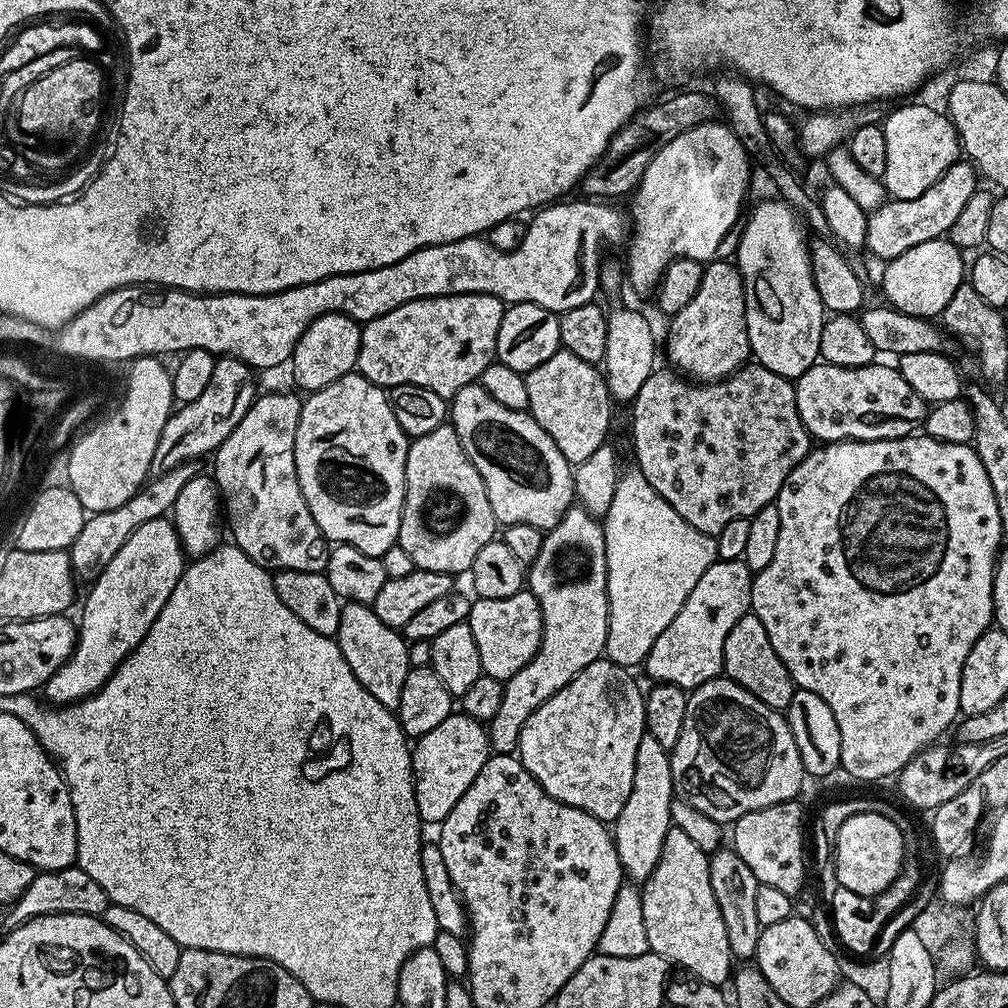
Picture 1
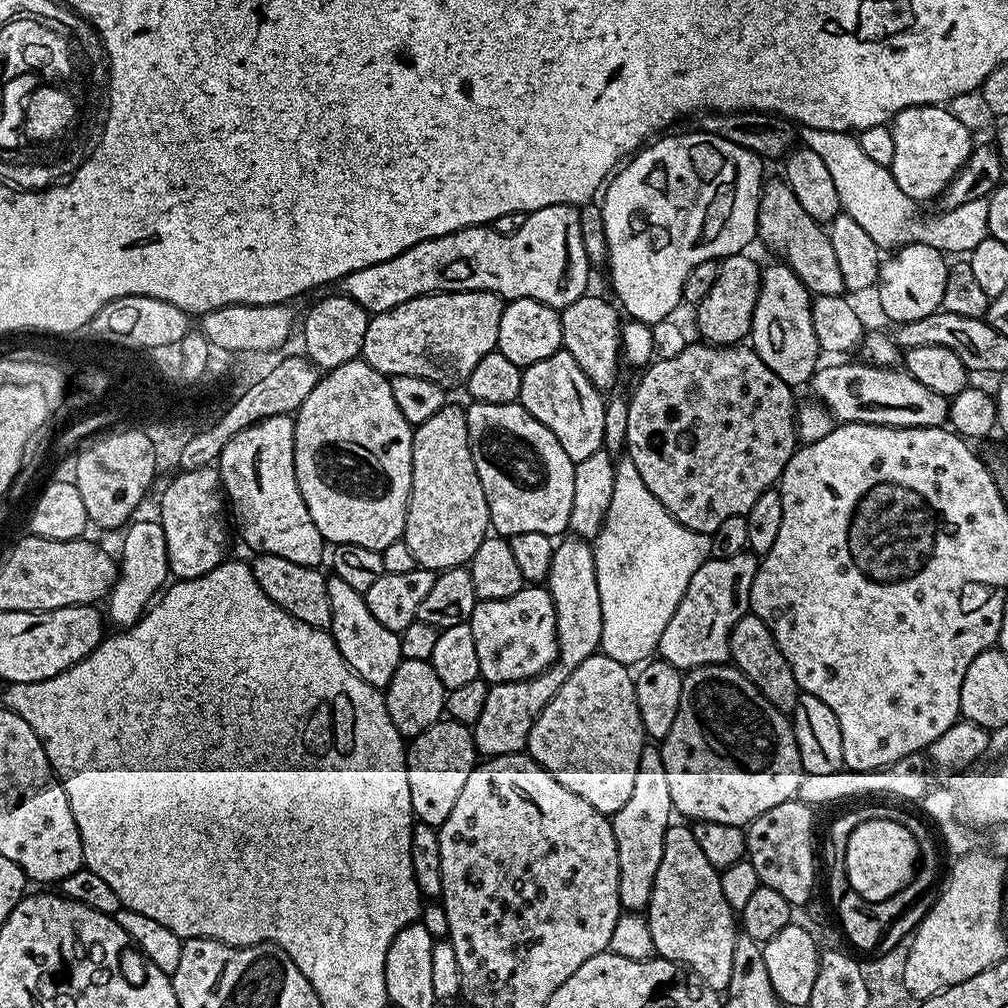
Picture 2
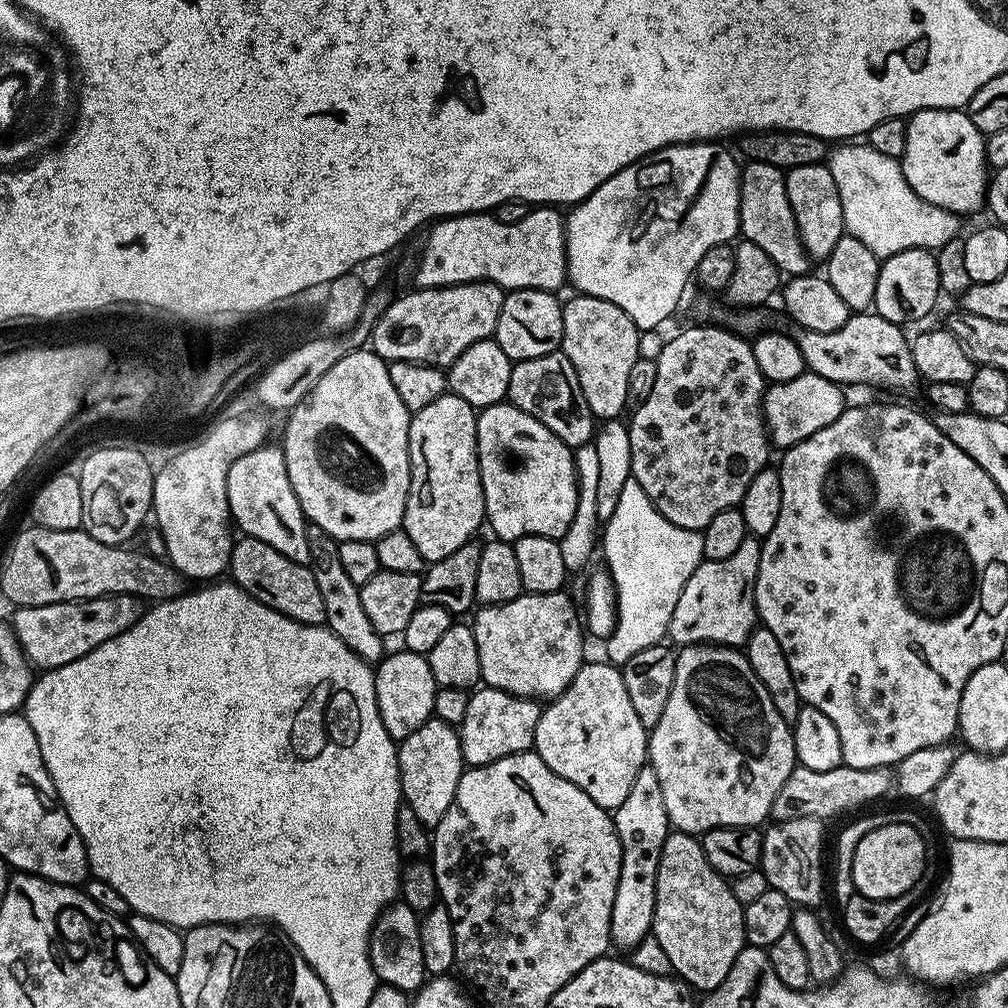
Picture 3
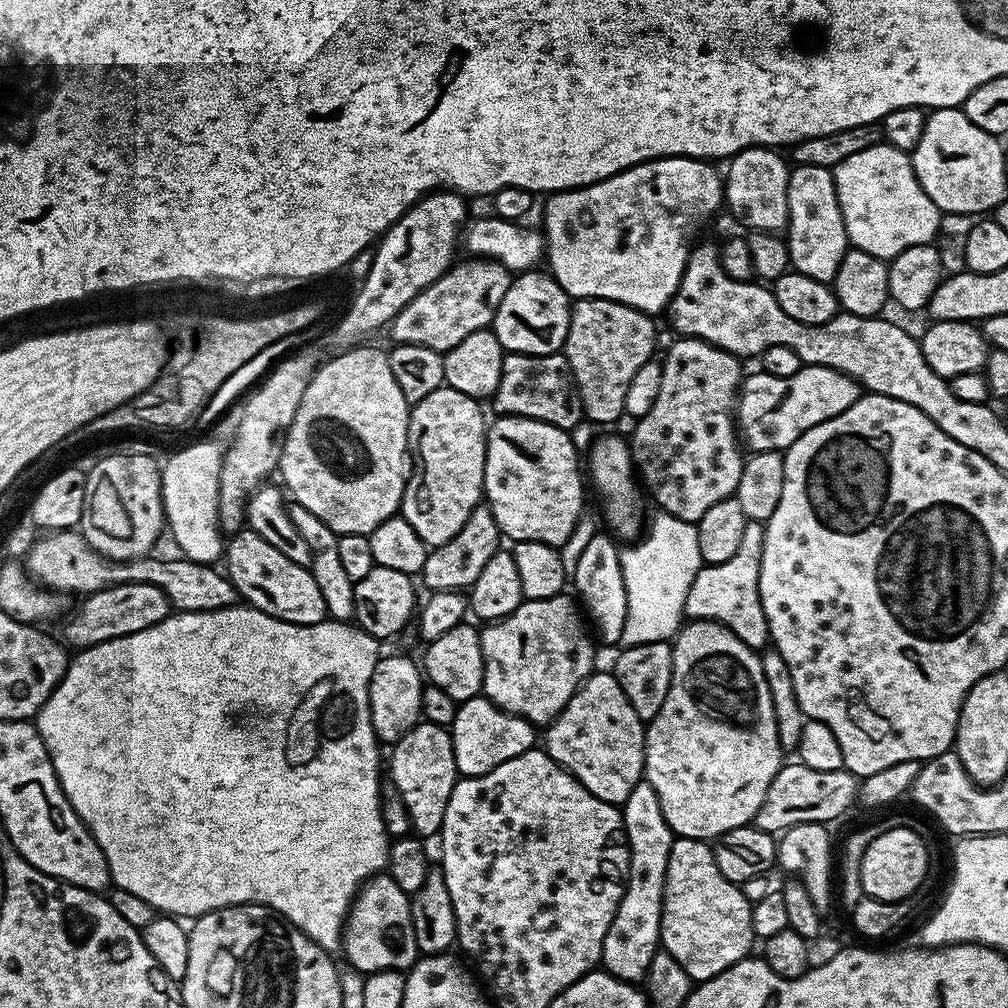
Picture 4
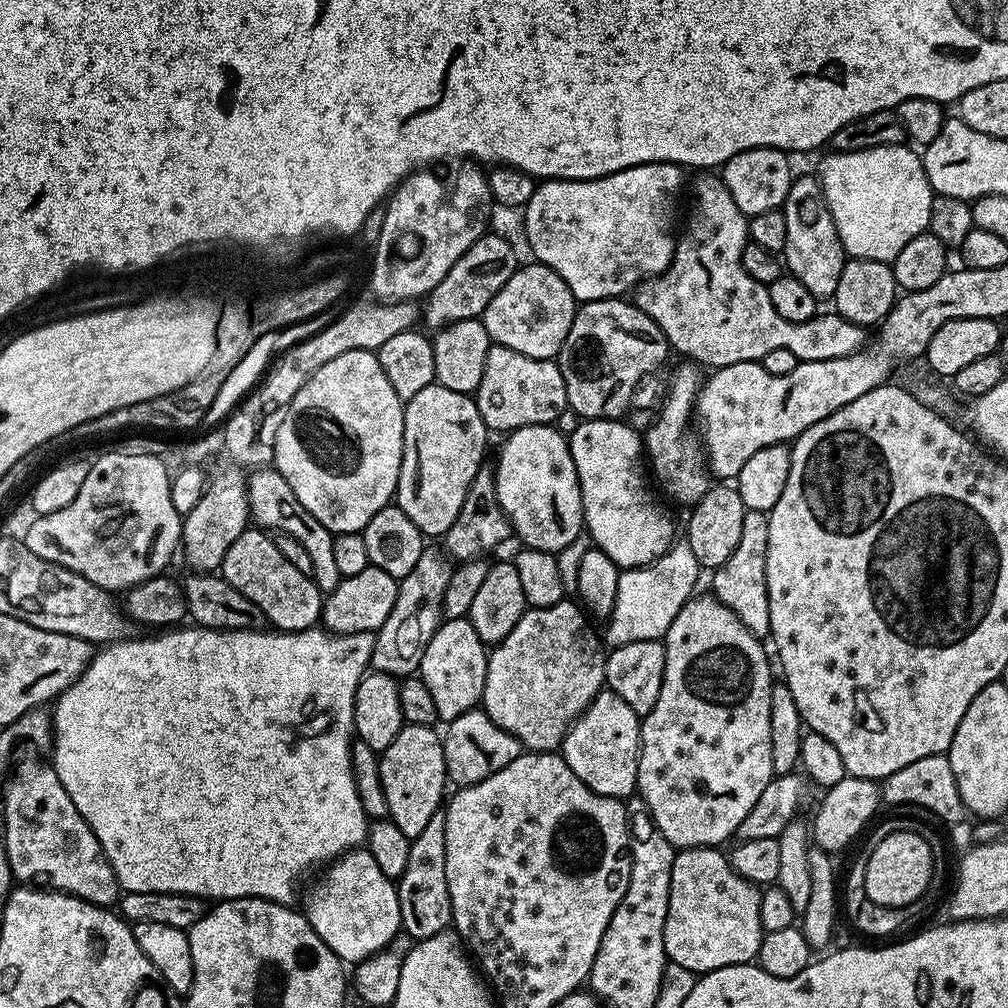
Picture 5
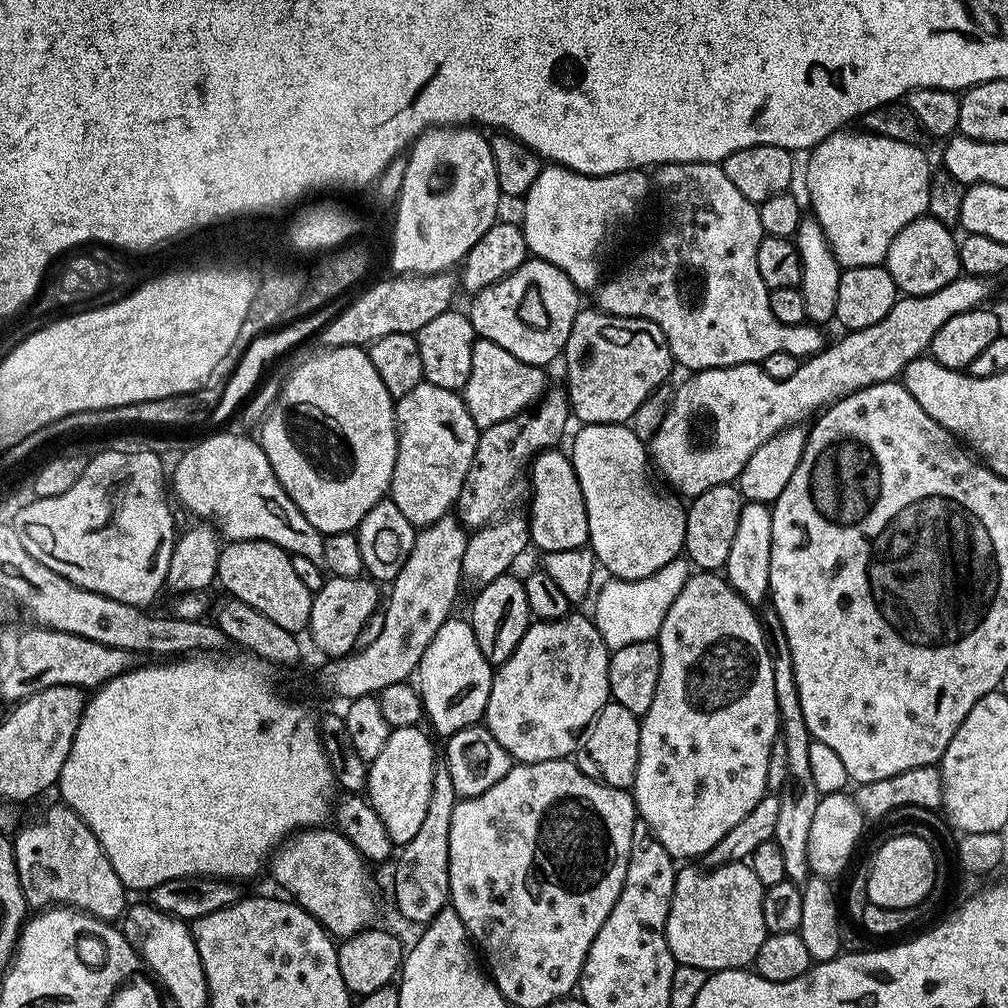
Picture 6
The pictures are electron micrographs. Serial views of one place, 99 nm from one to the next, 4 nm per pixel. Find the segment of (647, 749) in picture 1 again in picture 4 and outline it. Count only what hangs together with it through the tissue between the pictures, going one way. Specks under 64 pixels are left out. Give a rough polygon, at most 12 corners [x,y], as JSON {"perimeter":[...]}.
{"perimeter":[[654,786],[622,805],[628,880],[603,971],[640,982],[661,947],[674,833]]}

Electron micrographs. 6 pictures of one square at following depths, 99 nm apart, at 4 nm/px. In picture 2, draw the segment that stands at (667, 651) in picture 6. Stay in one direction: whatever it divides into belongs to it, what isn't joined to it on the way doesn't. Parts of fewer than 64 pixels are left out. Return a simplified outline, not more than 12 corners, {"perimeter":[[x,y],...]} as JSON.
{"perimeter":[[731,663],[683,673],[659,745],[677,813],[747,826],[806,773]]}

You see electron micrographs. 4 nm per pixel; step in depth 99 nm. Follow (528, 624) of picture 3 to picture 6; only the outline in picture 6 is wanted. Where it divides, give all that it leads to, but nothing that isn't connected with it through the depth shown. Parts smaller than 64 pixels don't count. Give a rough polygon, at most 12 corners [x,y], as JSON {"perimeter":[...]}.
{"perimeter":[[589,617],[529,623],[483,727],[517,764],[571,757],[609,703]]}

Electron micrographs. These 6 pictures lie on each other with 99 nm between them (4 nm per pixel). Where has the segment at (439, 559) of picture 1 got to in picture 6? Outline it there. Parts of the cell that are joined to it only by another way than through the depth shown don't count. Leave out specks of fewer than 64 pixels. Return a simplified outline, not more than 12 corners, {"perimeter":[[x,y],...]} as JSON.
{"perimeter":[[422,382],[395,406],[390,499],[417,526],[453,511],[481,429]]}

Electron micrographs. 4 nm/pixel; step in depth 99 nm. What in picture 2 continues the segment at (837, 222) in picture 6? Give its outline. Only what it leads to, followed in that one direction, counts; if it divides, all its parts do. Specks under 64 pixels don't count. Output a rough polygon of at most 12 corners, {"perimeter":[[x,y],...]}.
{"perimeter":[[801,127],[843,215],[881,250],[971,254],[987,199],[923,216],[853,133]]}

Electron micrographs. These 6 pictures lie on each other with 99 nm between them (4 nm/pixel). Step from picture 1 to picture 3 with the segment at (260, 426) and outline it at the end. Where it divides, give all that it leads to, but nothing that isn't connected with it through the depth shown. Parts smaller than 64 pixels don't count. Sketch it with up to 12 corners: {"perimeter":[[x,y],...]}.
{"perimeter":[[268,442],[228,474],[243,535],[299,564],[309,521],[290,486],[283,447]]}

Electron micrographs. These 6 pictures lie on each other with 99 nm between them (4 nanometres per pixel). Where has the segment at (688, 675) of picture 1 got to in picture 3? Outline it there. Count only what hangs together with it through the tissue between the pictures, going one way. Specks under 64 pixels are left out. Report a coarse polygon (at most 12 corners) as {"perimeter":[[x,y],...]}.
{"perimeter":[[761,541],[701,560],[670,618],[673,645],[747,645]]}

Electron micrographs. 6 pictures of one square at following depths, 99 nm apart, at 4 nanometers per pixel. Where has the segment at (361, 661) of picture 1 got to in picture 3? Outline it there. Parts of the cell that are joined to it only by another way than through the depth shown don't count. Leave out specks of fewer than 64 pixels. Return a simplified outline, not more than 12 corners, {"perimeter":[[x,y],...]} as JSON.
{"perimeter":[[309,523],[324,624],[354,654],[383,660],[385,637],[350,582],[337,541]]}

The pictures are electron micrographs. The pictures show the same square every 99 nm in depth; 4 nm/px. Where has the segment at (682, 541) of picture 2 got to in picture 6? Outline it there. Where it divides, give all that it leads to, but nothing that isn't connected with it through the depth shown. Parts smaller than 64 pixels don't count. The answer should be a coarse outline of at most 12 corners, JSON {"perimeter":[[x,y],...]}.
{"perimeter":[[677,558],[641,580],[605,579],[606,647],[656,640],[689,575]]}

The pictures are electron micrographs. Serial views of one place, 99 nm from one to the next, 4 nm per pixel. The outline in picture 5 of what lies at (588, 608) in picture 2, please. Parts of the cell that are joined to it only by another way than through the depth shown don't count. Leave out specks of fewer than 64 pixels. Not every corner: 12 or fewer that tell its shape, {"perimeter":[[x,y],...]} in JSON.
{"perimeter":[[483,710],[447,721],[448,779],[477,784],[522,755]]}

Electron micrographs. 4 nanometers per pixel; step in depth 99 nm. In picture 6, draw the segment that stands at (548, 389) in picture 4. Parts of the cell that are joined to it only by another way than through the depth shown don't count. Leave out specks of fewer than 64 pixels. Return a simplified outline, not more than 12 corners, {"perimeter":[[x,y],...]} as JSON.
{"perimeter":[[477,338],[464,405],[483,430],[531,409],[543,367]]}

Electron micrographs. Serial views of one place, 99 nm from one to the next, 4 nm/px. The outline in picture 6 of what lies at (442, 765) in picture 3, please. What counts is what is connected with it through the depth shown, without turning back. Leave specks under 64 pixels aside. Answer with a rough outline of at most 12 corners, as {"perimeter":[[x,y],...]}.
{"perimeter":[[393,728],[368,765],[366,799],[396,846],[429,809],[438,752]]}

